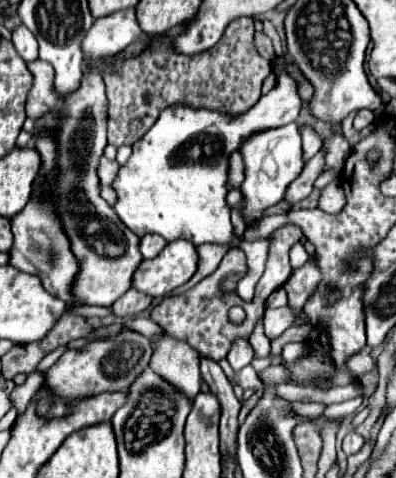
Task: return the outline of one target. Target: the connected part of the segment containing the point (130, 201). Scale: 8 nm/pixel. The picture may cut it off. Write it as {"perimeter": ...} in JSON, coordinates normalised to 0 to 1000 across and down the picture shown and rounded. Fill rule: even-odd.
{"perimeter":[[[694,123],[699,169],[689,186],[674,199],[659,199],[659,207],[614,241],[578,245],[558,241],[548,232],[528,228],[482,228],[467,220],[437,220],[407,236],[396,257],[371,274],[361,291],[351,291],[336,303],[336,324],[301,354],[301,366],[285,383],[295,400],[295,425],[285,429],[301,458],[351,496],[371,487],[396,487],[417,504],[442,500],[472,500],[487,513],[513,508],[548,508],[548,513],[598,513],[609,500],[588,487],[583,454],[578,454],[578,429],[568,421],[573,408],[573,333],[588,316],[598,316],[624,291],[624,282],[639,282],[644,274],[664,274],[674,266],[710,266],[755,245],[755,232],[765,224],[765,207],[755,203],[755,169],[725,149],[725,123]]]}

